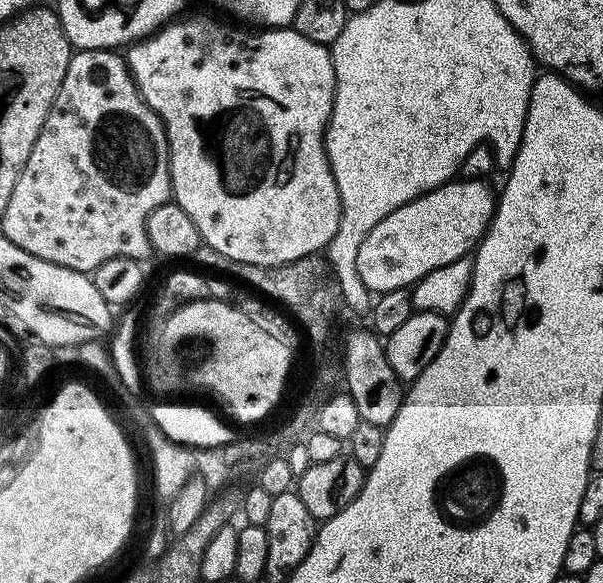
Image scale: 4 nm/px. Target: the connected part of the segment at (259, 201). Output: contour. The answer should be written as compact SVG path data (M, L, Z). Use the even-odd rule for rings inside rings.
M182 18L168 22L149 37L131 43L125 50L127 69L139 89L139 95L163 121L163 131L167 133L173 201L185 208L185 212L189 212L189 220L197 224L200 239L217 252L221 252L221 256L229 256L229 260L241 260L245 264L258 266L284 266L293 260L309 258L326 251L341 220L341 200L323 143L335 99L335 69L330 49L313 40L305 40L305 36L301 36L301 32L294 28L230 30L211 18Z

